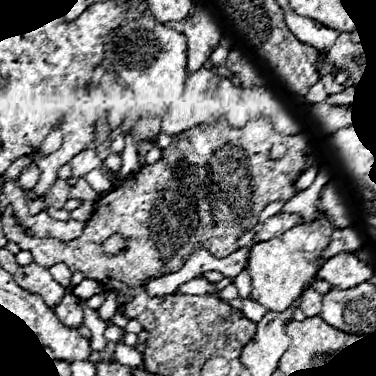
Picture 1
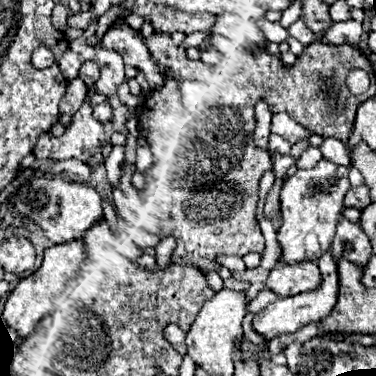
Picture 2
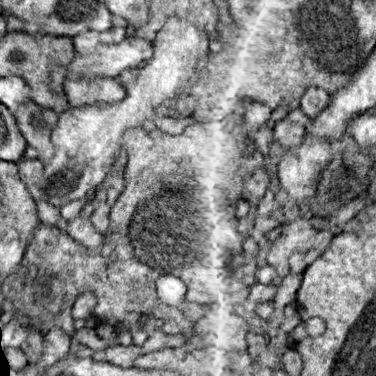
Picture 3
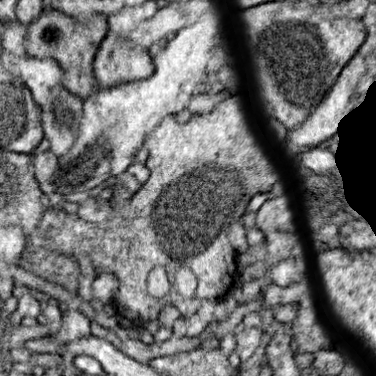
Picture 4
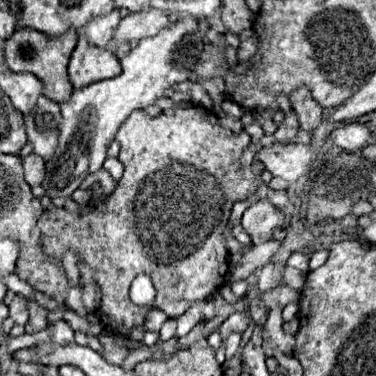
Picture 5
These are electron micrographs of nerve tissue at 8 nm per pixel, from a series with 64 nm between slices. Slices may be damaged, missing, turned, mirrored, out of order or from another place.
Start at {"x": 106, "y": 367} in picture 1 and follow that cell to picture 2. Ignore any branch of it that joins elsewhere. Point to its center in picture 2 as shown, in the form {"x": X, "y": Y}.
{"x": 315, "y": 14}

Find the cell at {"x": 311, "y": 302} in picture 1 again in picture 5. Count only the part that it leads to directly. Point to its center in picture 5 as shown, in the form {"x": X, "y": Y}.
{"x": 35, "y": 166}

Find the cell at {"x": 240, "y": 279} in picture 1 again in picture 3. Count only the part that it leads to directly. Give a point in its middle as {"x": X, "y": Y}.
{"x": 72, "y": 209}

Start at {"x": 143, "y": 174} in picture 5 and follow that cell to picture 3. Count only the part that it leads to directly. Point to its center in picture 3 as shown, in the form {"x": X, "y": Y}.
{"x": 183, "y": 189}

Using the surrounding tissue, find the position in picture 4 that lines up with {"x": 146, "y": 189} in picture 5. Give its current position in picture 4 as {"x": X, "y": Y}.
{"x": 170, "y": 192}

